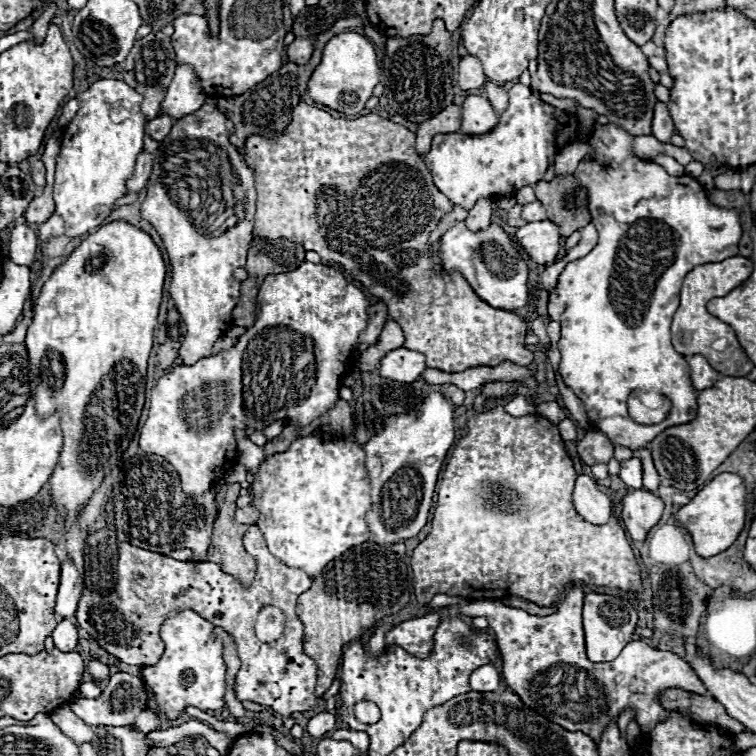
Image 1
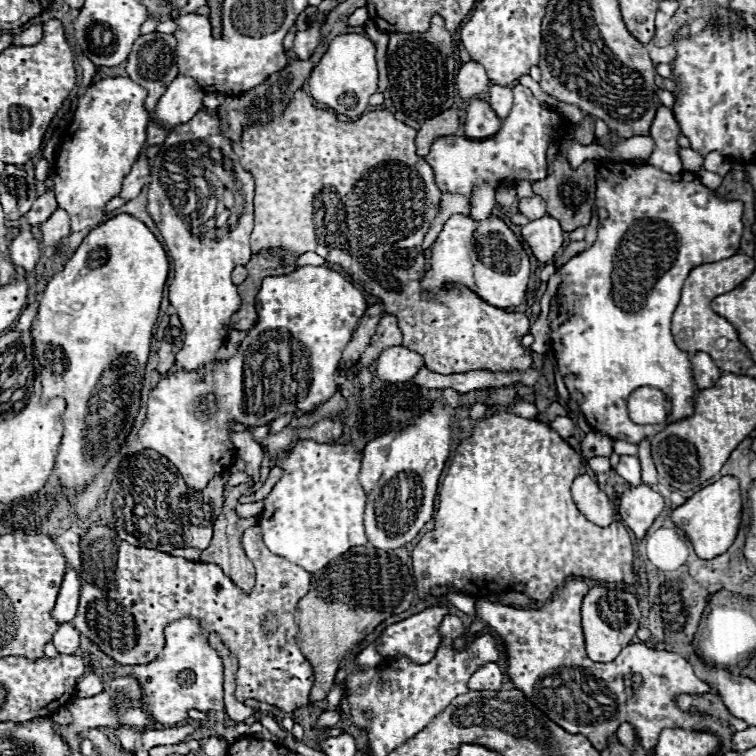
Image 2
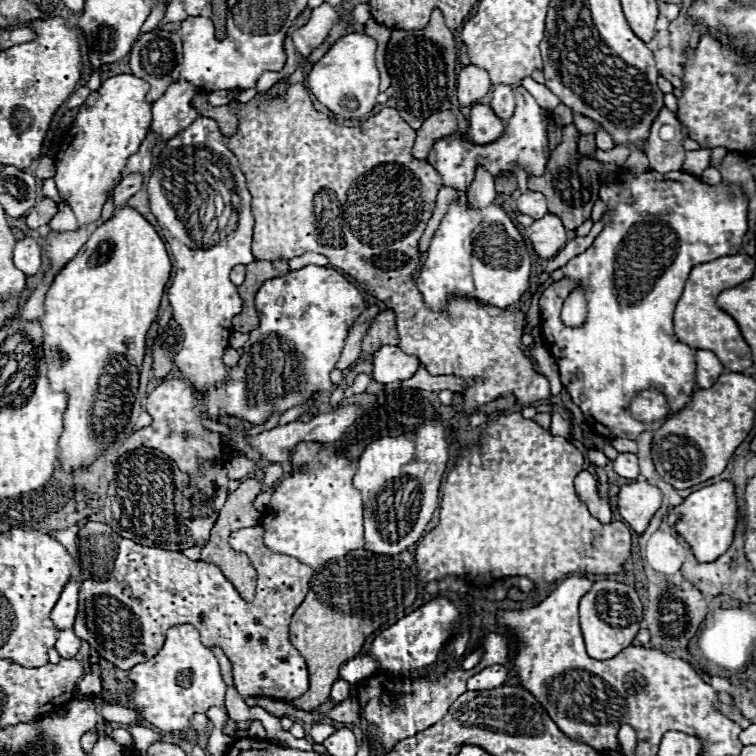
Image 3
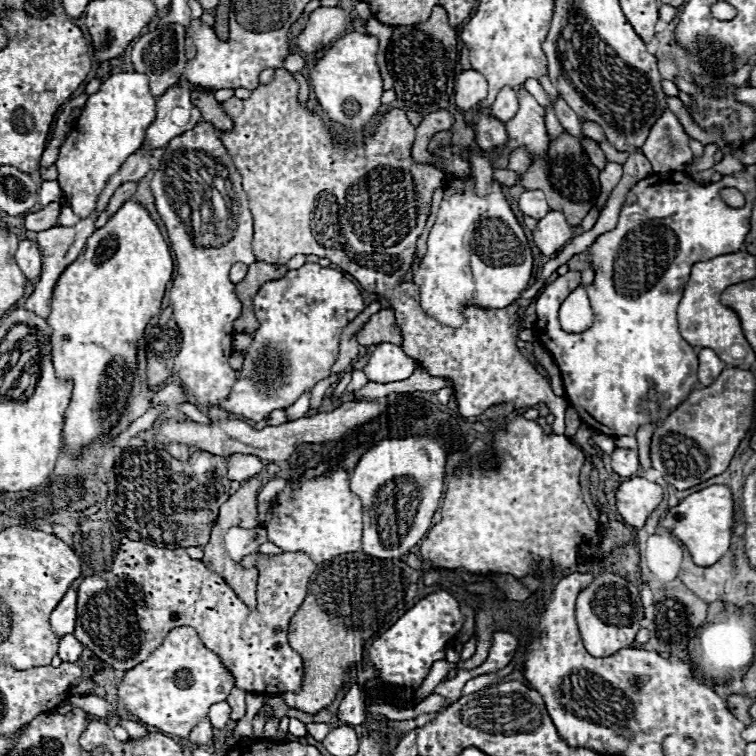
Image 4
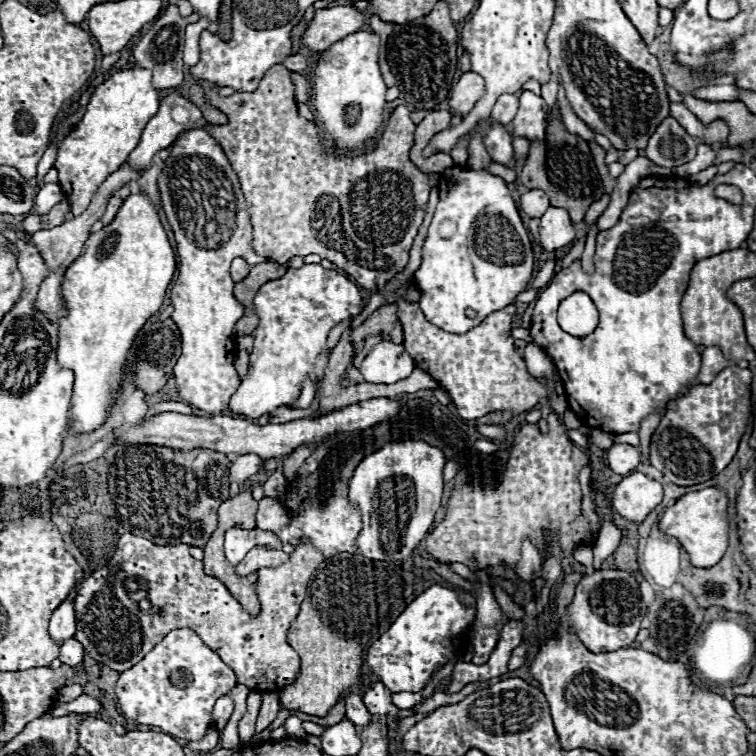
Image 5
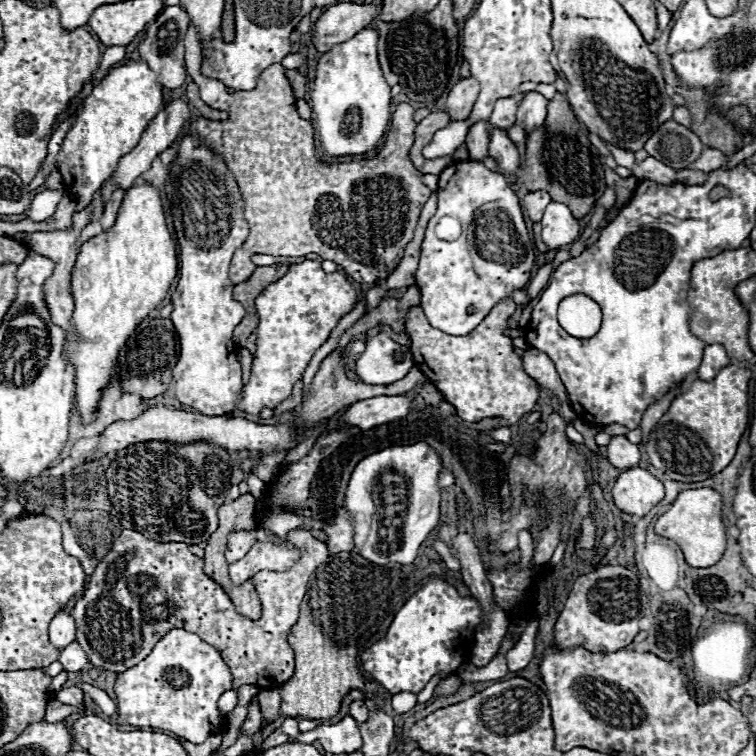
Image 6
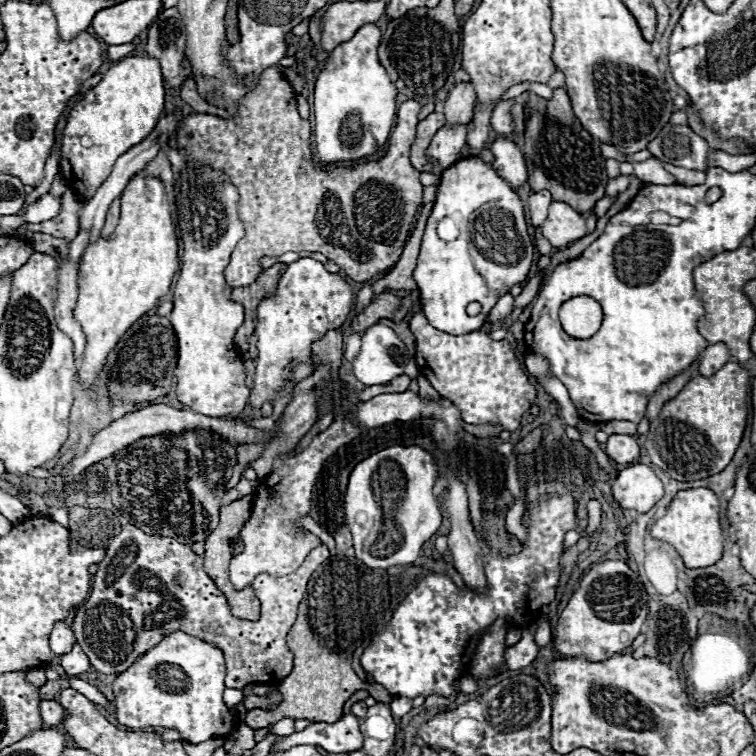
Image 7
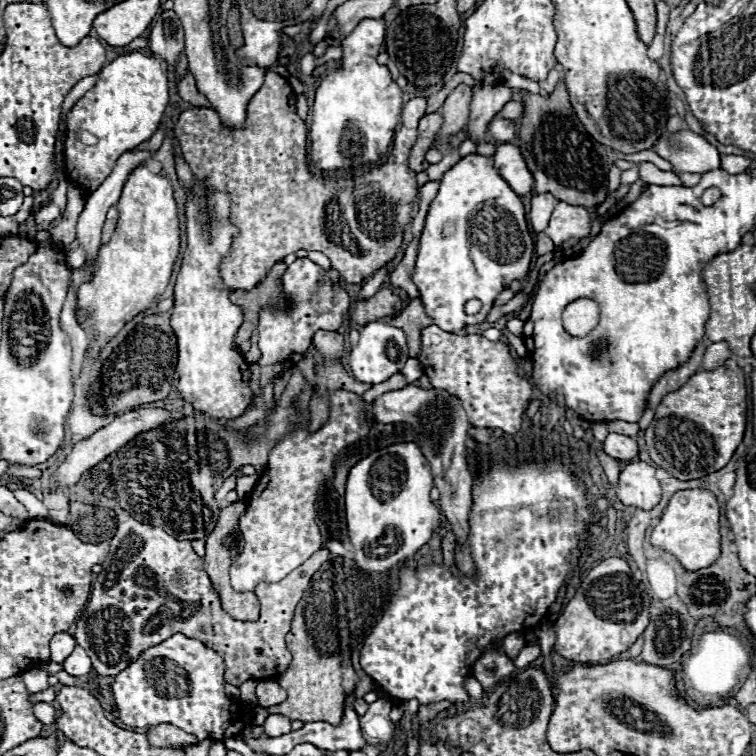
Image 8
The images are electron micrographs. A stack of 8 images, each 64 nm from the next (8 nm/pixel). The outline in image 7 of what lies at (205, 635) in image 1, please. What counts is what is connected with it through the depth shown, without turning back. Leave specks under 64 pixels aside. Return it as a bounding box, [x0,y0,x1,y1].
[116,632,238,744]

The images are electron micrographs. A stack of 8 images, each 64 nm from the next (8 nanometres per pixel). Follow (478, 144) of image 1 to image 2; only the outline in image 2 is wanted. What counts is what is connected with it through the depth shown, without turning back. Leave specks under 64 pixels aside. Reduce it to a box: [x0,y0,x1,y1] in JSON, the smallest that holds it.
[426,86,570,196]

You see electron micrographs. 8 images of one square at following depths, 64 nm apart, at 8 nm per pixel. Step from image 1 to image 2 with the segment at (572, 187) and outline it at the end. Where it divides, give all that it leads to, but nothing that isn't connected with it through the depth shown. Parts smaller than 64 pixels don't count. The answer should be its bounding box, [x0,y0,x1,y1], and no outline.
[532,152,596,232]

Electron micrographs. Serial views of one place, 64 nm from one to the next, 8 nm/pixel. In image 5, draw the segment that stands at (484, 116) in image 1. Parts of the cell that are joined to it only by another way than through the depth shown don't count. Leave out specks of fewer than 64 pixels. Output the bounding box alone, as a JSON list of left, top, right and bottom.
[484,124,512,166]

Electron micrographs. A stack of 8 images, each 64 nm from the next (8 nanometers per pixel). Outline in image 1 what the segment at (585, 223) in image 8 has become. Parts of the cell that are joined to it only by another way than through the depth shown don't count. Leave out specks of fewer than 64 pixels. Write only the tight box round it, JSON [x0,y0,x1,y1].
[516,220,560,264]

